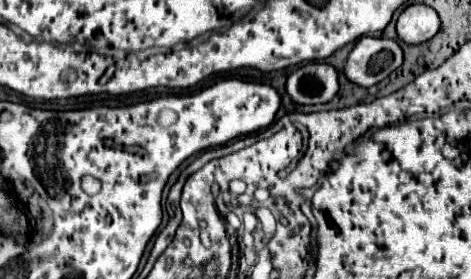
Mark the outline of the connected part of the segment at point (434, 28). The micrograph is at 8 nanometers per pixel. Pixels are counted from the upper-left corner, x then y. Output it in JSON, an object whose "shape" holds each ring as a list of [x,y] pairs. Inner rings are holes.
{"shape":[[[424,3],[406,7],[396,23],[398,37],[410,45],[432,39],[438,33],[438,29],[440,29],[438,13]]]}

